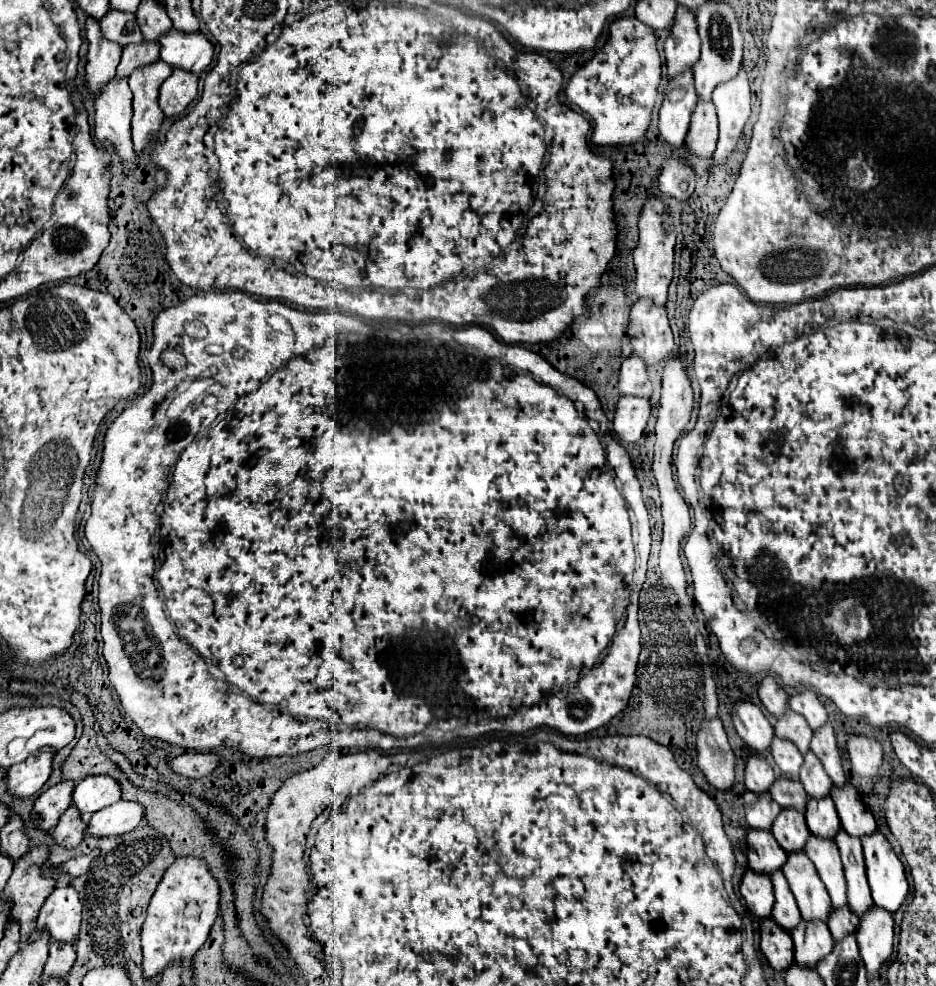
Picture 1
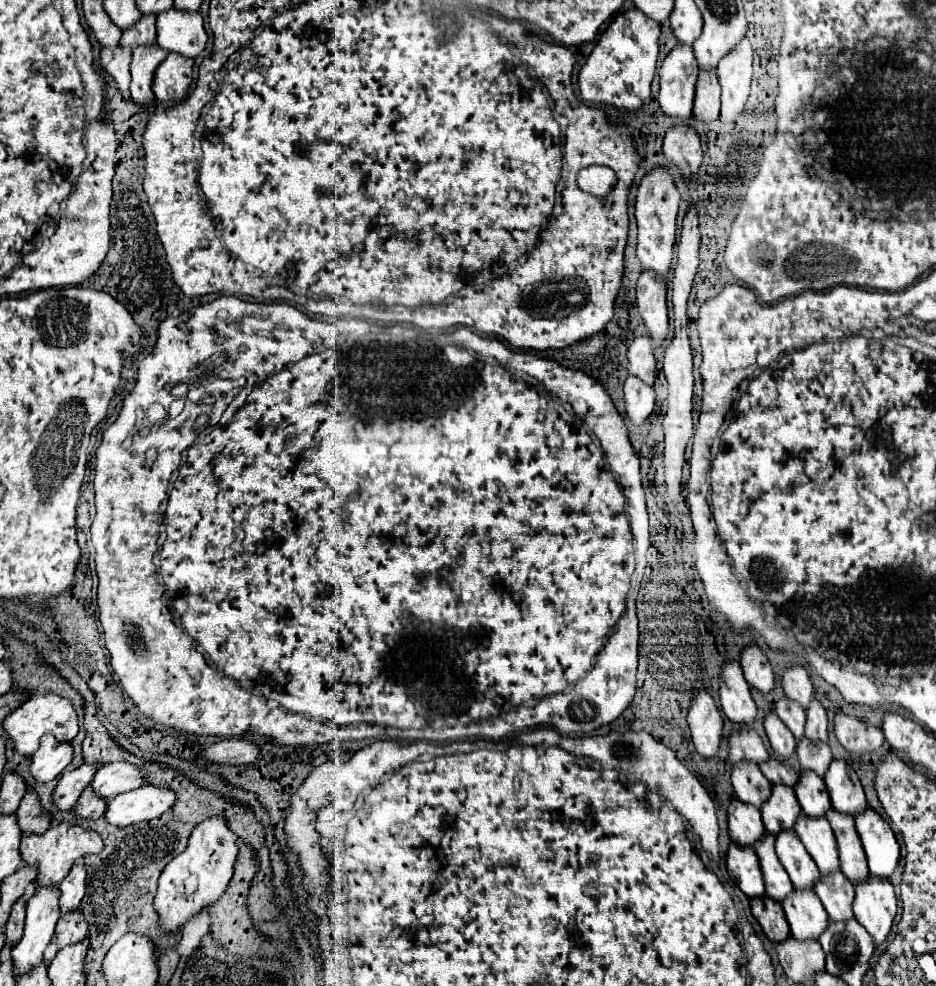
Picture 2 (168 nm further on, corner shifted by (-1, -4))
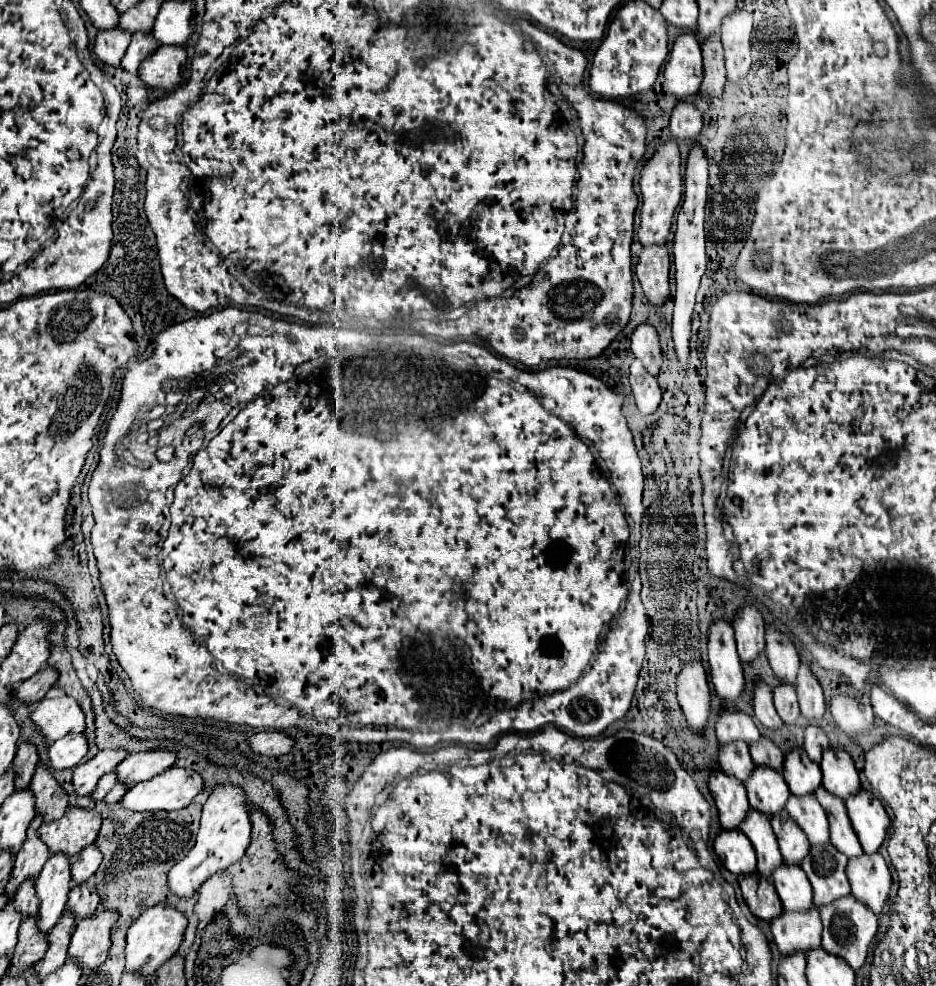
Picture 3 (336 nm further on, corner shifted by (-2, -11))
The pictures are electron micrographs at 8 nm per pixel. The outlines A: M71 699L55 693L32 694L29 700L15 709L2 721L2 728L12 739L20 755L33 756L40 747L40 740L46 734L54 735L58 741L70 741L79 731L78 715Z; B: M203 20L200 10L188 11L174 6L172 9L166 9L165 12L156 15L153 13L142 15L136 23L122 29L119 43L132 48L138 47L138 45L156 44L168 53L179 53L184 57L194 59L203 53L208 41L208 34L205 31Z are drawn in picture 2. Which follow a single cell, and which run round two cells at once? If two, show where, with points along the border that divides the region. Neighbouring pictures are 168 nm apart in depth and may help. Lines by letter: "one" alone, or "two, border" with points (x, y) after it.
A: one
B: two, border (155, 15), (155, 29), (156, 43)

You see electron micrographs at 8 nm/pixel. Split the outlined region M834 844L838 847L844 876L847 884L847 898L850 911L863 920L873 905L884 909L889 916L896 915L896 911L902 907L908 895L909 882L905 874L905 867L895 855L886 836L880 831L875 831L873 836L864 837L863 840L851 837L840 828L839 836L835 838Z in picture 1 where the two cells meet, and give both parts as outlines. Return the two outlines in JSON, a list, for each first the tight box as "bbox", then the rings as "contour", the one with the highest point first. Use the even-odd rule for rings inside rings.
[{"bbox":[834,828,873,920],"contour":[[[840,828],[834,844],[838,847],[847,884],[847,898],[850,911],[863,920],[873,905],[870,886],[867,881],[865,859],[861,840],[851,837]]]},{"bbox":[861,831,908,918],"contour":[[[880,831],[864,837],[861,844],[873,903],[894,918],[908,895],[905,867]]]}]

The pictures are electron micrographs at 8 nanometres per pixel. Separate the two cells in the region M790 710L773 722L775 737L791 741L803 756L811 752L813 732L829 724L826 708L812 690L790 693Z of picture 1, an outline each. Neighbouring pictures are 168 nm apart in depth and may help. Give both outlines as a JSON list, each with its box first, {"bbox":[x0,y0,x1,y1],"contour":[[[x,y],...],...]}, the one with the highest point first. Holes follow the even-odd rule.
[{"bbox":[789,690,829,732],"contour":[[[799,690],[799,692],[790,693],[789,706],[791,711],[804,717],[812,732],[819,732],[820,728],[829,724],[826,708],[812,690]]]},{"bbox":[773,710,813,756],"contour":[[[788,710],[780,719],[773,722],[775,737],[791,741],[803,756],[811,752],[813,732],[808,722],[800,714]]]}]

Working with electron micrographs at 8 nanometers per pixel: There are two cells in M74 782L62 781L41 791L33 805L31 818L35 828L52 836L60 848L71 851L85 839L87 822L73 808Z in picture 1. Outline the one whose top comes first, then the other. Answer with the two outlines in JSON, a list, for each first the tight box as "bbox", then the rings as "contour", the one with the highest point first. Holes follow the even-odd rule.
[{"bbox":[31,781,74,833],"contour":[[[62,781],[41,791],[33,805],[31,818],[35,828],[40,832],[48,833],[59,821],[60,817],[72,803],[74,782]]]},{"bbox":[50,804,87,851],"contour":[[[70,804],[68,810],[62,814],[57,824],[50,831],[50,835],[56,845],[71,851],[85,839],[86,829],[87,822],[81,820],[80,814],[77,814],[77,809]]]}]

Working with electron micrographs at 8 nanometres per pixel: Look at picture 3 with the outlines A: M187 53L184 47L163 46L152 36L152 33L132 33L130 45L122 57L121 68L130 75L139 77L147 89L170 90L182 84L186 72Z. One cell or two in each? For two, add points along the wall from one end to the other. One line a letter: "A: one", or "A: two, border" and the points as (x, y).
A: two, border (161, 45), (141, 62), (138, 68), (139, 76)

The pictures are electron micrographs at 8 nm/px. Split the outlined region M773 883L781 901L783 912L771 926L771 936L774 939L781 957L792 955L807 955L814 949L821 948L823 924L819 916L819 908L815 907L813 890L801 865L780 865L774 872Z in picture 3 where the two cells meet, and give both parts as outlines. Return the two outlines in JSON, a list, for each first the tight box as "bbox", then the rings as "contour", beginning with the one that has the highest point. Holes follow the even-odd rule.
[{"bbox":[773,865,815,912],"contour":[[[780,865],[774,872],[773,883],[783,911],[809,912],[815,907],[813,890],[801,865]]]},{"bbox":[770,907,823,957],"contour":[[[814,907],[809,912],[783,911],[770,926],[771,936],[781,957],[807,955],[821,948],[823,924],[819,908]]]}]

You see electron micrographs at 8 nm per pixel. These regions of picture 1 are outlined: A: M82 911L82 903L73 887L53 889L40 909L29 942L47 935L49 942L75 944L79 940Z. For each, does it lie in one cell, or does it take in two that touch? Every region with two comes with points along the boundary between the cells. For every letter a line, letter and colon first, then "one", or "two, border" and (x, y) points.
A: one

